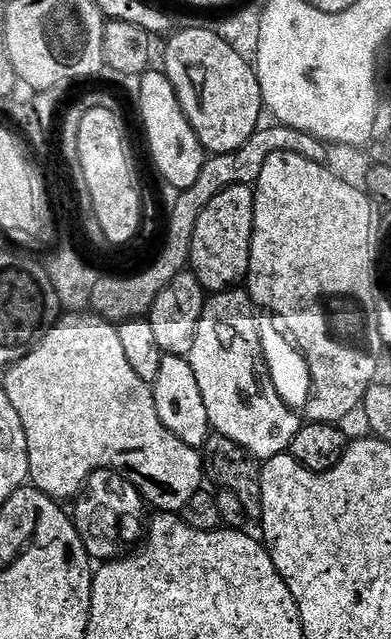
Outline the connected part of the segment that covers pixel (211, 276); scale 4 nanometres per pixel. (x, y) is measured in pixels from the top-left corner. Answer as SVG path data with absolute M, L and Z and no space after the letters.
M238 183L220 192L200 213L191 241L189 266L196 279L198 274L197 282L203 288L211 287L211 292L221 292L229 288L226 287L229 283L236 282L238 278L241 280L247 274L250 240L254 238L254 192L253 186Z

